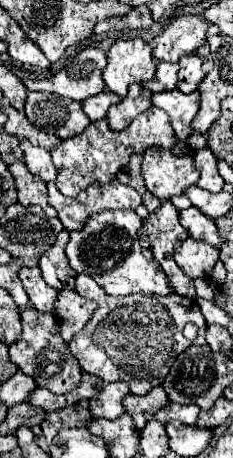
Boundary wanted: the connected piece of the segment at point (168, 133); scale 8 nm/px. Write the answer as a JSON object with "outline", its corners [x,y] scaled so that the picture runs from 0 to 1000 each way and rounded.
{"outline":[[[639,236],[622,249],[597,249],[528,288],[485,288],[459,275],[459,262],[416,262],[373,275],[373,284],[348,297],[313,297],[296,306],[270,306],[253,319],[219,323],[227,358],[245,367],[245,410],[262,424],[296,432],[330,432],[348,415],[373,415],[399,397],[468,402],[494,393],[494,380],[554,354],[562,336],[622,332],[639,319],[691,319],[691,323],[742,323],[751,319],[751,293],[725,271],[717,249],[691,236]]]}

